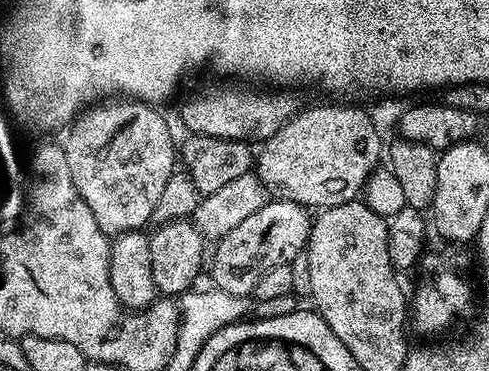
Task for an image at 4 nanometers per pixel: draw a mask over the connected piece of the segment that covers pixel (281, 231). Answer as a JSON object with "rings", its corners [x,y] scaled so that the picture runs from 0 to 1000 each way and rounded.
{"rings":[[[546,539],[532,569],[507,580],[507,590],[495,593],[436,663],[438,695],[425,704],[436,776],[466,795],[509,803],[540,730],[566,714],[591,714],[620,690],[636,604],[638,585],[628,555],[595,542]]]}

